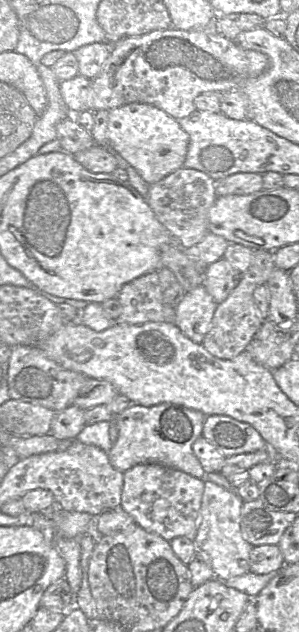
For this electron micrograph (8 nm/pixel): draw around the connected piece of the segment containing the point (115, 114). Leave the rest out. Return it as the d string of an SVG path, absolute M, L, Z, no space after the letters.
M130 103L108 111L108 147L121 155L146 183L156 183L183 167L190 137L176 119L145 103Z

